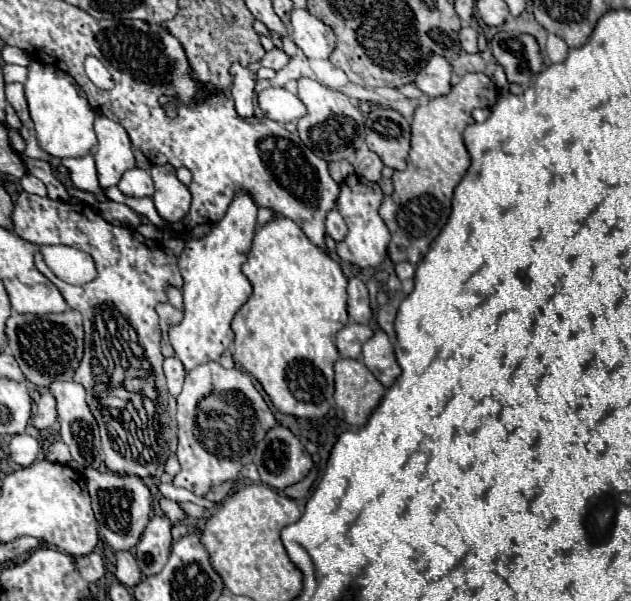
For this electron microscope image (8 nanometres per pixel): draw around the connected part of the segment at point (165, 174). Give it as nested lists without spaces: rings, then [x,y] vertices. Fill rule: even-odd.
[[[166,164],[166,166],[152,166],[150,170],[156,192],[154,192],[154,206],[158,214],[166,222],[180,222],[190,208],[190,192],[188,188],[176,178],[176,170]]]

